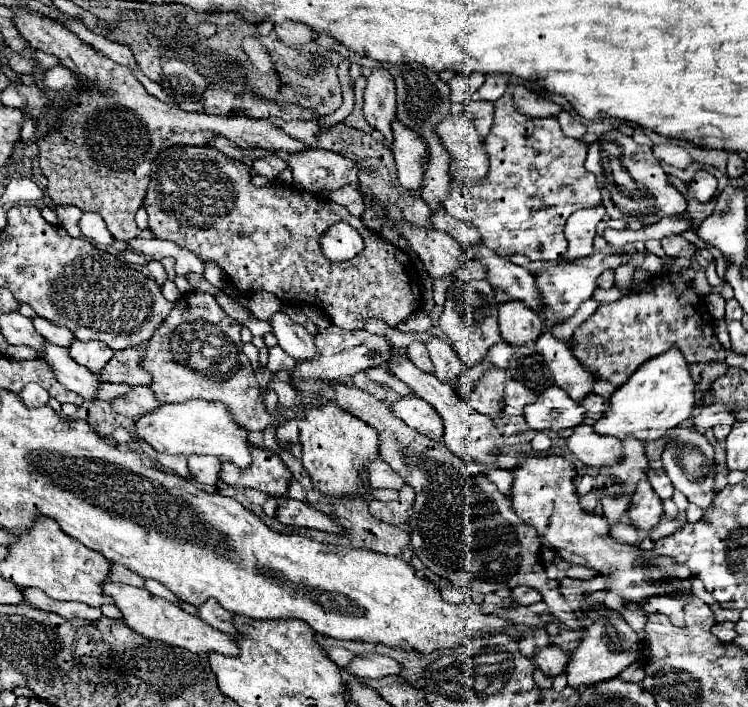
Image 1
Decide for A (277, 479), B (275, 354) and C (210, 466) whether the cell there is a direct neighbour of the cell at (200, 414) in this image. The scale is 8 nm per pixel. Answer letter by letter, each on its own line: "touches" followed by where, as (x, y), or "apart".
A: touches (235, 463)
B: apart
C: touches (206, 454)

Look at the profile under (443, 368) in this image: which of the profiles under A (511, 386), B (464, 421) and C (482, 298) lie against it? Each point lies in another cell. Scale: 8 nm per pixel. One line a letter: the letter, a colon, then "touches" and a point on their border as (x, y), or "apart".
A: apart
B: touches (442, 380)
C: touches (454, 351)

